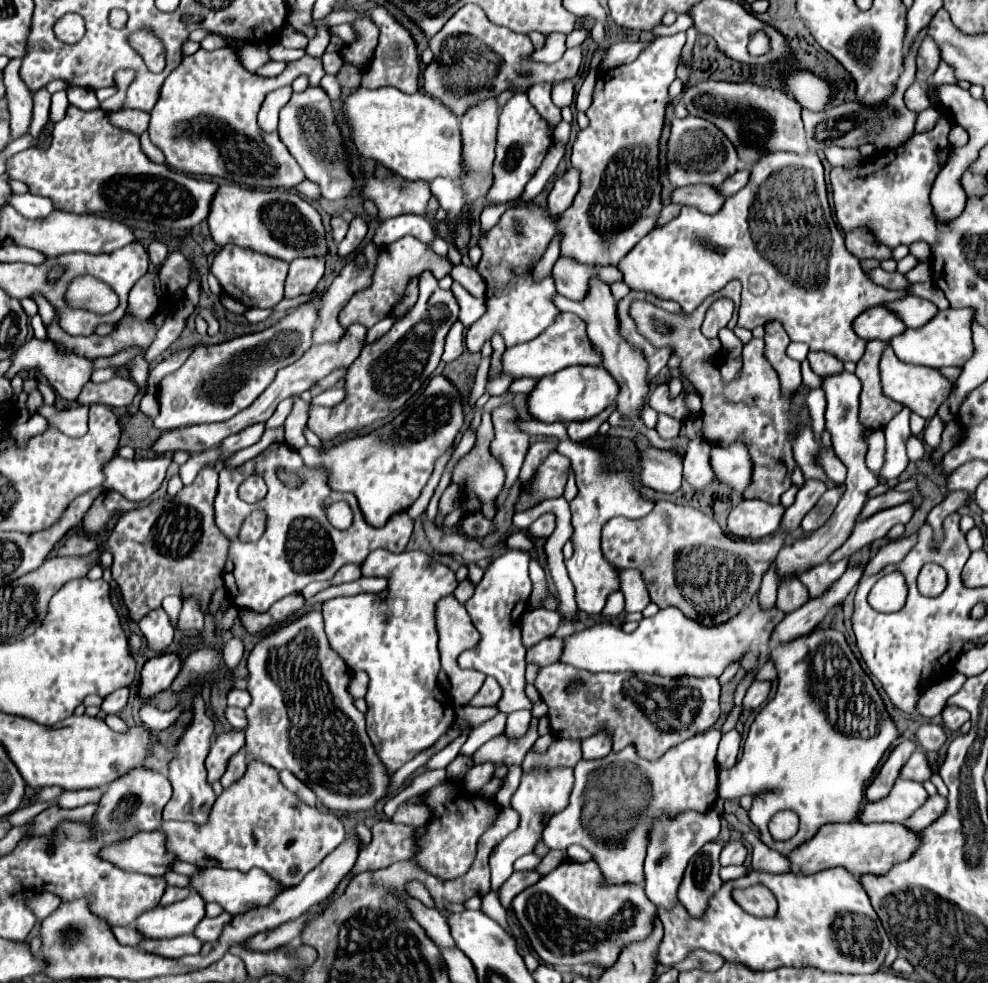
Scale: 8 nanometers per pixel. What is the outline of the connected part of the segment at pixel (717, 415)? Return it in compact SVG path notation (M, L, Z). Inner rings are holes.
M738 280L726 284L720 292L710 295L704 300L692 314L672 314L666 312L650 302L634 300L630 304L630 318L634 320L638 332L652 344L652 346L670 346L672 354L680 358L680 378L686 386L694 388L702 398L702 436L710 446L726 448L734 442L744 442L750 454L752 462L752 478L750 486L742 492L742 498L762 498L770 504L780 502L780 494L786 492L792 486L792 472L796 468L796 462L792 458L792 440L798 434L798 428L802 424L810 424L810 414L806 406L806 394L810 388L798 388L792 398L784 398L780 390L778 372L772 368L764 356L765 342L763 338L750 340L744 346L744 370L740 378L734 378L732 382L724 382L718 370L718 352L722 350L722 344L718 338L706 338L700 332L706 311L714 300L718 298L730 298L735 304L730 324L730 330L735 328L738 320L738 311L741 304L742 285ZM656 316L658 320L670 324L670 334L658 334L652 328L650 318Z

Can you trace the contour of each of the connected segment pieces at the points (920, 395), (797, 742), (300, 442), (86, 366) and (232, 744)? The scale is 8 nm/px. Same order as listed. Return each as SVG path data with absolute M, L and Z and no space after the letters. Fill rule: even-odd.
M890 346L884 348L882 358L880 358L880 382L882 382L882 394L890 400L896 400L898 404L910 408L912 412L916 412L922 418L932 418L938 412L938 406L950 396L952 390L952 382L948 382L938 370L934 368L926 368L926 366L912 366L912 364L904 364L902 360L896 358L894 350Z
M816 630L794 642L778 644L770 652L770 658L778 666L776 696L754 718L738 764L730 770L720 770L718 794L724 800L740 798L744 794L760 794L752 802L750 820L758 826L762 842L786 856L792 848L808 840L808 836L814 836L816 828L830 822L850 822L858 816L864 788L868 786L868 780L872 780L882 754L898 738L898 730L870 676L862 670L846 644L846 638L838 630ZM780 810L794 810L800 816L798 834L782 842L774 840L768 832L770 818Z
M292 396L292 410L288 414L288 420L284 422L285 438L284 442L296 450L300 450L304 444L306 444L306 438L304 438L304 426L306 426L306 420L308 420L308 408L306 405L302 405L302 398L300 396Z
M30 338L28 342L24 342L14 354L12 354L12 364L6 370L4 378L12 380L20 370L38 370L42 376L48 378L48 382L52 384L52 388L56 390L58 396L62 396L68 402L74 402L82 390L82 386L90 380L92 374L92 360L84 360L80 356L72 356L72 354L62 354L56 352L56 344L52 340L38 340L38 338Z
M222 732L216 736L216 742L210 748L210 754L206 758L208 764L208 784L220 780L220 776L226 770L226 762L232 754L236 754L246 744L242 732Z

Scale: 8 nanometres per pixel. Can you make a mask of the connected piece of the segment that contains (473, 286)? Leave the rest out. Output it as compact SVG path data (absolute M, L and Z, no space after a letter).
M458 264L458 266L452 268L452 278L454 278L456 282L460 282L472 296L476 296L476 298L484 298L486 284L484 284L484 278L478 274L476 268Z

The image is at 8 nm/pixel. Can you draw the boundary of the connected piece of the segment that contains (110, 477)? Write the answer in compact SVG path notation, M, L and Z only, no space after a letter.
M114 456L104 466L104 488L120 492L132 502L140 502L156 492L166 476L170 458L144 458L144 460L124 460Z

